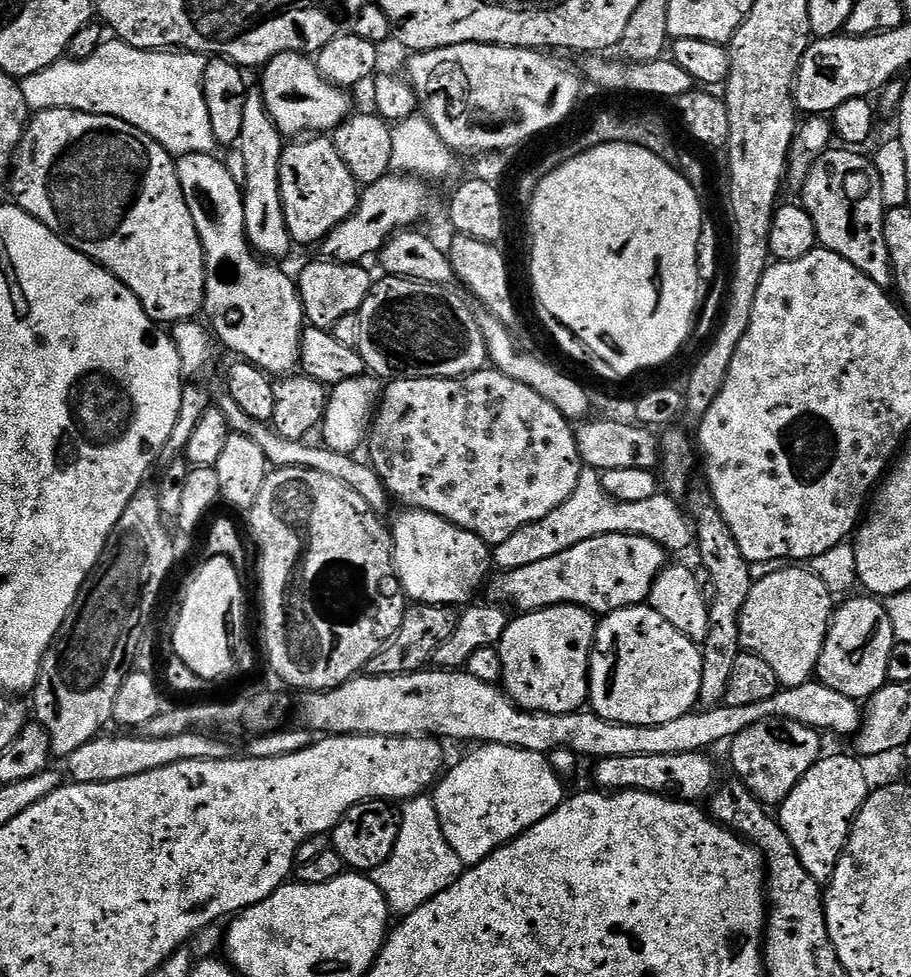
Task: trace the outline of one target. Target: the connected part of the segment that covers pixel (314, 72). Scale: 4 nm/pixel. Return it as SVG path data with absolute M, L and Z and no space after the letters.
M298 52L278 54L269 64L264 65L262 75L264 105L285 137L300 138L305 134L331 133L353 111L352 100L348 97L351 95L326 80L307 55Z

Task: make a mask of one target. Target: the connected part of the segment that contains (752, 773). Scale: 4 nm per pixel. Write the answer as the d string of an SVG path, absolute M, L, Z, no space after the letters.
M763 720L735 736L730 742L735 779L743 784L752 799L765 806L779 806L798 786L798 782L822 759L821 733L793 720Z

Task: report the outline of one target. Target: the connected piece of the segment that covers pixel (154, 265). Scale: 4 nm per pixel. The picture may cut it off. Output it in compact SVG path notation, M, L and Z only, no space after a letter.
M65 108L38 112L29 119L25 127L24 137L14 157L14 167L10 173L11 184L12 196L16 199L13 200L15 207L45 224L51 232L61 236L71 248L78 250L83 256L89 256L94 263L101 264L110 275L118 277L136 295L142 310L146 310L148 317L157 326L175 326L183 324L185 320L196 320L201 315L206 290L206 258L202 242L198 238L194 218L190 218L190 206L186 206L182 186L178 182L176 160L157 140L130 126L130 122L122 122L118 118L75 112Z

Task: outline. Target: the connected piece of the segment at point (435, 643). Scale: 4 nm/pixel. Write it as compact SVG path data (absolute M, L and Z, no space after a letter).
M409 603L404 609L402 626L383 646L374 658L370 658L366 672L370 676L401 676L411 672L419 672L429 667L432 655L447 642L458 627L460 612L447 604Z

